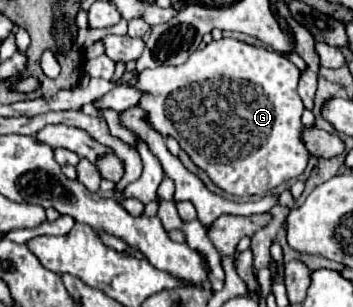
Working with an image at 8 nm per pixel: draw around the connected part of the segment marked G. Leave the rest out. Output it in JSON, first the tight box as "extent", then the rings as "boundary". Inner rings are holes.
{"extent":[134,38,308,198],"boundary":[[[222,38],[190,54],[188,62],[180,66],[142,70],[134,84],[134,88],[142,92],[136,106],[144,110],[144,120],[150,128],[164,138],[176,138],[190,160],[204,170],[218,188],[238,198],[266,196],[280,184],[300,176],[308,164],[306,148],[300,142],[304,104],[296,92],[298,76],[300,70],[284,54],[236,38]]]}

